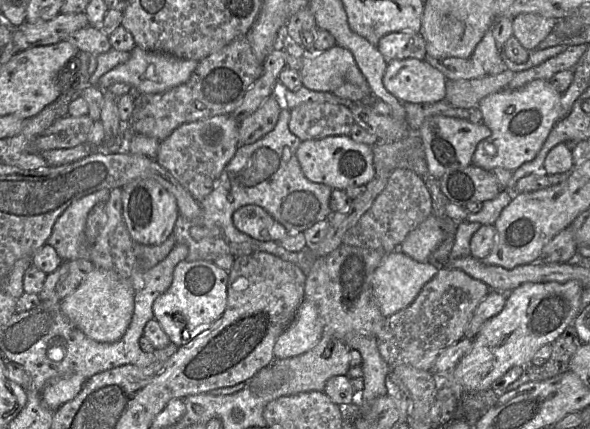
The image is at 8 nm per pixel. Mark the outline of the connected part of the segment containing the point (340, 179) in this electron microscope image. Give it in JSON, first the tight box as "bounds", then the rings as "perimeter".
{"bounds":[296,136,376,190],"perimeter":[[[329,136],[320,140],[302,141],[296,155],[308,180],[328,185],[332,189],[346,190],[353,186],[366,186],[376,175],[372,146],[357,143],[350,136]]]}

